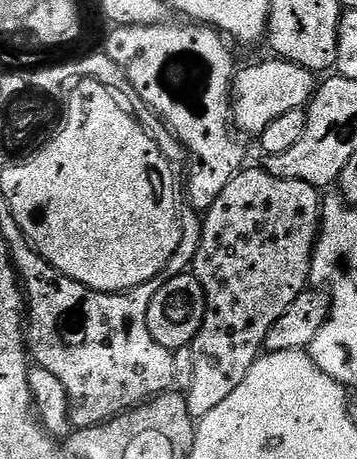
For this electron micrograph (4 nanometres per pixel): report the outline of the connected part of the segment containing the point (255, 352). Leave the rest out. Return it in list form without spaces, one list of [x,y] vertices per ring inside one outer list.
[[[248,166],[238,171],[219,191],[213,205],[202,216],[203,232],[201,243],[195,254],[193,273],[205,289],[207,312],[197,337],[191,342],[191,388],[185,391],[192,419],[205,417],[241,381],[245,373],[264,354],[263,346],[269,329],[297,301],[302,291],[308,290],[311,277],[311,258],[315,242],[319,239],[321,222],[321,191],[305,181],[289,181],[285,177],[273,177],[262,166]]]

